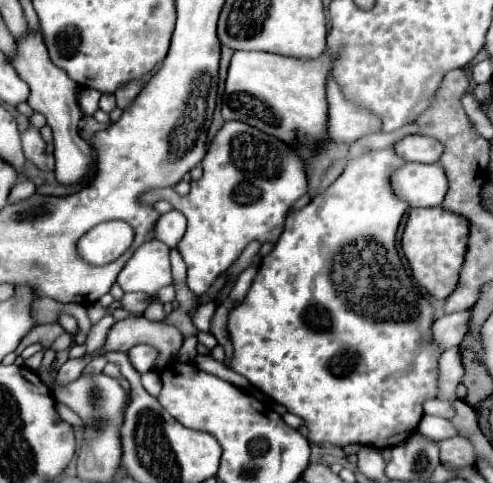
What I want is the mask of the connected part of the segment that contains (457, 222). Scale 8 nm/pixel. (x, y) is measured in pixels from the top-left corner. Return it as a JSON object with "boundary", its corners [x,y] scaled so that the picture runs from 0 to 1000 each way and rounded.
{"boundary":[[[897,429],[836,433],[815,487],[815,520],[832,545],[840,578],[880,615],[905,619],[929,590],[933,557],[949,516],[953,462],[945,449],[913,441]]]}

